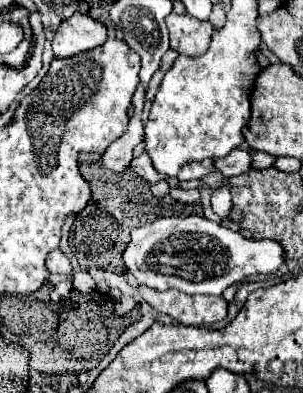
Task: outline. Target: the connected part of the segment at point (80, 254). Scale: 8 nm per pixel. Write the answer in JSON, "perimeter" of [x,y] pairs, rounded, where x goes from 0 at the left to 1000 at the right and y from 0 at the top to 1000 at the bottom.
{"perimeter":[[[310,399],[297,415],[271,415],[271,450],[290,461],[304,506],[290,522],[244,547],[244,567],[231,583],[231,634],[264,664],[271,679],[323,679],[356,690],[416,690],[403,669],[403,639],[429,613],[429,588],[442,578],[515,562],[521,552],[614,552],[634,547],[634,522],[607,522],[574,511],[561,496],[521,506],[495,491],[495,471],[469,461],[436,430],[403,440],[356,435],[330,405]]]}

